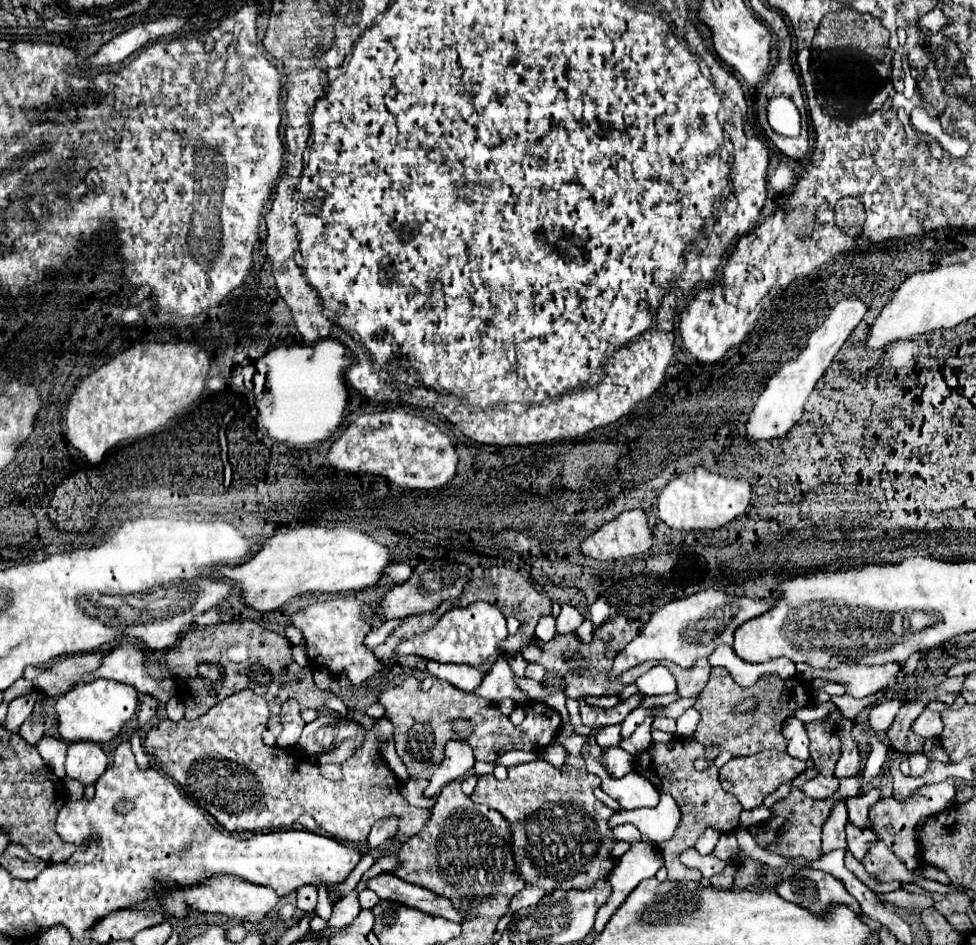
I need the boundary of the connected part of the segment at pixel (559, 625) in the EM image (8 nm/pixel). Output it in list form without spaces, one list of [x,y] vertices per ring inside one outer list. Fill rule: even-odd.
[[[562,605],[560,615],[556,617],[556,633],[560,633],[560,635],[562,633],[572,633],[572,631],[576,631],[580,627],[582,621],[584,621],[584,617],[576,607]]]

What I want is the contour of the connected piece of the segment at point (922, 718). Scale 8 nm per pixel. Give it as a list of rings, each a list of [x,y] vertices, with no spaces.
[[[928,707],[918,715],[918,719],[912,723],[912,731],[924,739],[938,737],[942,733],[942,719],[936,711],[930,711]]]

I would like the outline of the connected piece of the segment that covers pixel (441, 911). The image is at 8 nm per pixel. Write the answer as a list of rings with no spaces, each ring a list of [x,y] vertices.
[[[382,873],[372,877],[368,881],[368,889],[372,889],[384,901],[394,901],[394,903],[418,909],[422,913],[448,917],[450,921],[456,921],[456,923],[464,919],[464,913],[454,909],[448,899],[436,897],[434,893],[428,893],[428,889],[420,889],[418,885],[408,885],[406,881],[400,881],[392,873]]]

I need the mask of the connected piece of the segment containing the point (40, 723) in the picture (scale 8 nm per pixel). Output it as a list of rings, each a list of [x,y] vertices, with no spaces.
[[[30,715],[22,727],[20,727],[20,737],[32,745],[36,745],[40,741],[40,737],[44,735],[44,719],[38,717],[38,715]]]

